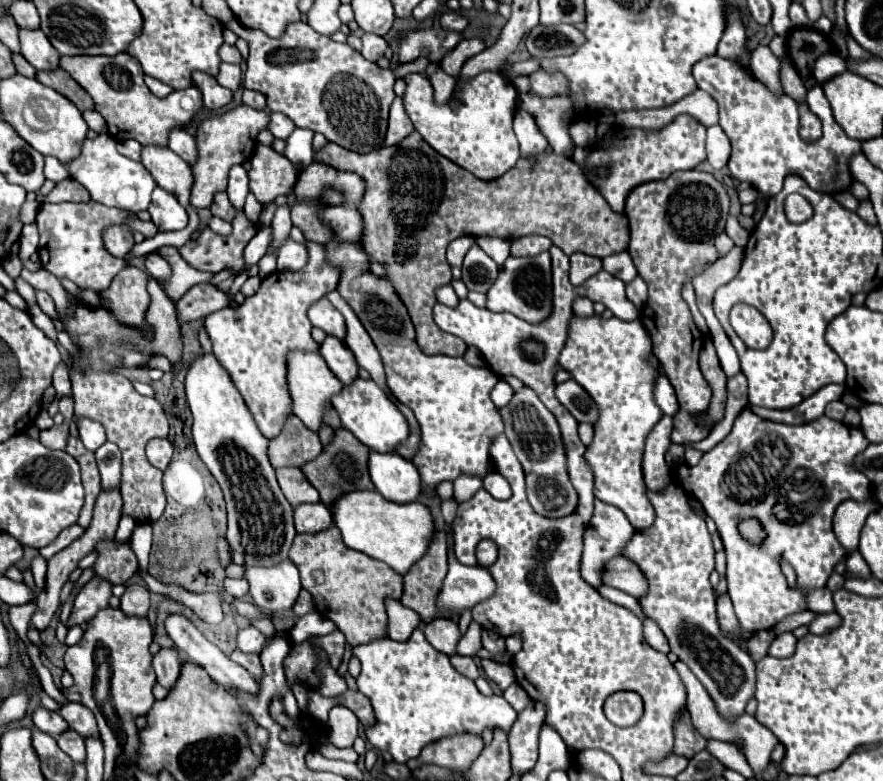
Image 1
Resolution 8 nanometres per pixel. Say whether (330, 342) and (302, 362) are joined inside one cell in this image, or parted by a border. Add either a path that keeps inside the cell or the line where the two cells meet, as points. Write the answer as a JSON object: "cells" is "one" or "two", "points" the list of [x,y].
{"cells":"two","points":[[318,352],[327,362],[333,375],[344,386]]}

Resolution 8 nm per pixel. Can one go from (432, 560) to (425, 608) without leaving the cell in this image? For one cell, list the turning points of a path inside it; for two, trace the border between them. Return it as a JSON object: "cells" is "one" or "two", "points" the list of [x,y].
{"cells":"one","points":[[425,569],[423,586]]}

